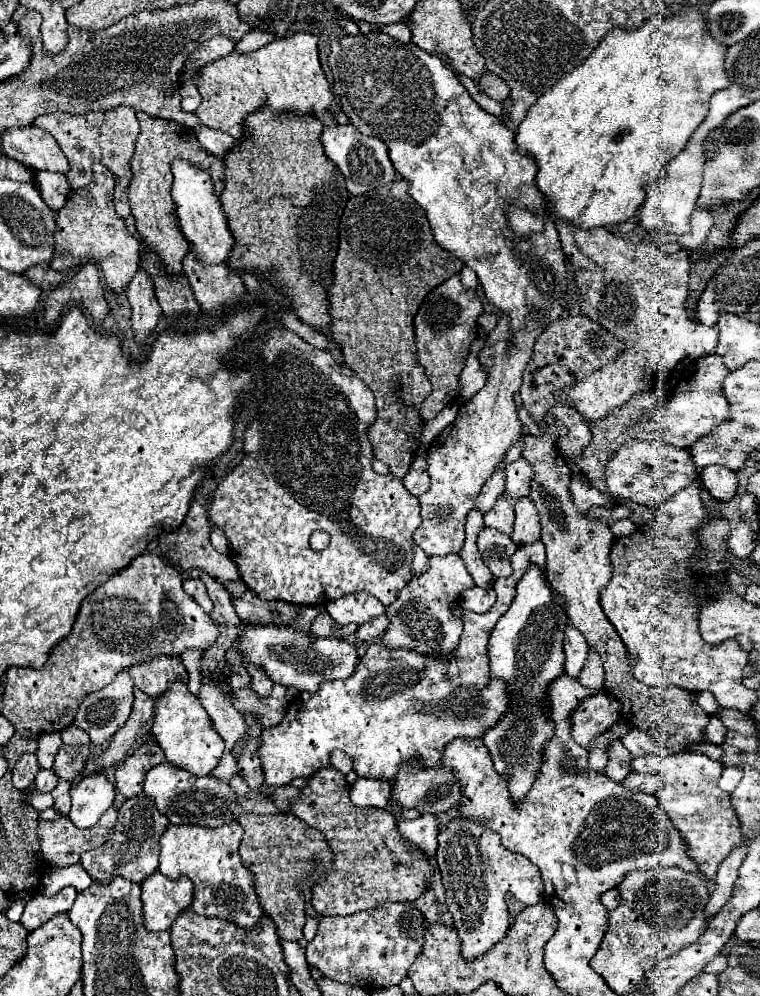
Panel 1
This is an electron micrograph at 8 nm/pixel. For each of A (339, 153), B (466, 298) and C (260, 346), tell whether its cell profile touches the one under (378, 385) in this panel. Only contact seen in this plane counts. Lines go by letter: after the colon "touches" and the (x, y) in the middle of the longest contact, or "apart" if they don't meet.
A: touches (375, 188)
B: touches (415, 345)
C: touches (374, 402)

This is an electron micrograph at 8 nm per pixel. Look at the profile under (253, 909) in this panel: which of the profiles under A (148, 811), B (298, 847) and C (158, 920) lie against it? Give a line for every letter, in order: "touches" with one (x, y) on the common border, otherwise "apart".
A: touches (159, 845)
B: touches (250, 870)
C: touches (177, 878)

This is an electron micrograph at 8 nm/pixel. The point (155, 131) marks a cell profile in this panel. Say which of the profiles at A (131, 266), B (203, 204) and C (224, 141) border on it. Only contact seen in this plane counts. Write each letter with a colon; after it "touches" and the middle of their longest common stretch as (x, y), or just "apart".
A: touches (137, 236)
B: touches (173, 198)
C: touches (206, 149)

